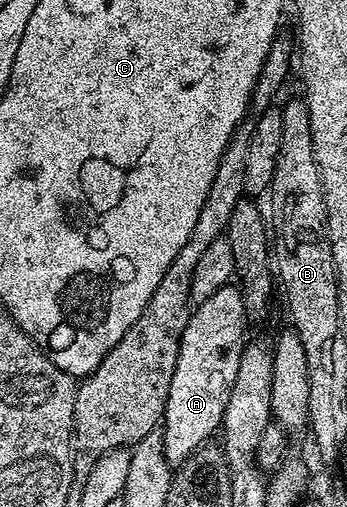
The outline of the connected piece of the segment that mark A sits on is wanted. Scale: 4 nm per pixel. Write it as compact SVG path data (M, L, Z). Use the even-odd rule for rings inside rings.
M228 286L217 294L194 305L181 346L177 354L177 366L169 382L167 405L163 411L161 431L163 449L168 464L185 463L196 450L204 447L211 435L223 423L225 402L229 402L229 390L233 390L233 378L237 378L237 362L241 362L245 335L243 327L249 321L241 302L238 287Z

